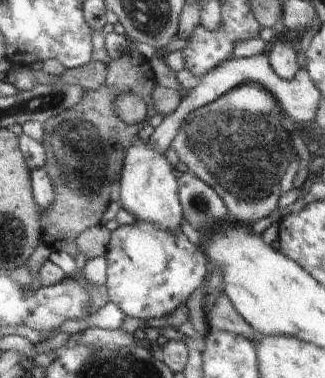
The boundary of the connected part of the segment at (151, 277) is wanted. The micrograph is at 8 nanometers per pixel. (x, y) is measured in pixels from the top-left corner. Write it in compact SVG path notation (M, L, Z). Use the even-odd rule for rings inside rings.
M136 221L133 225L122 225L110 233L105 256L105 283L110 301L119 307L127 316L143 320L161 319L174 313L182 304L187 304L188 297L194 289L200 289L206 279L207 260L201 247L190 243L180 233L170 233L154 227L152 223Z

